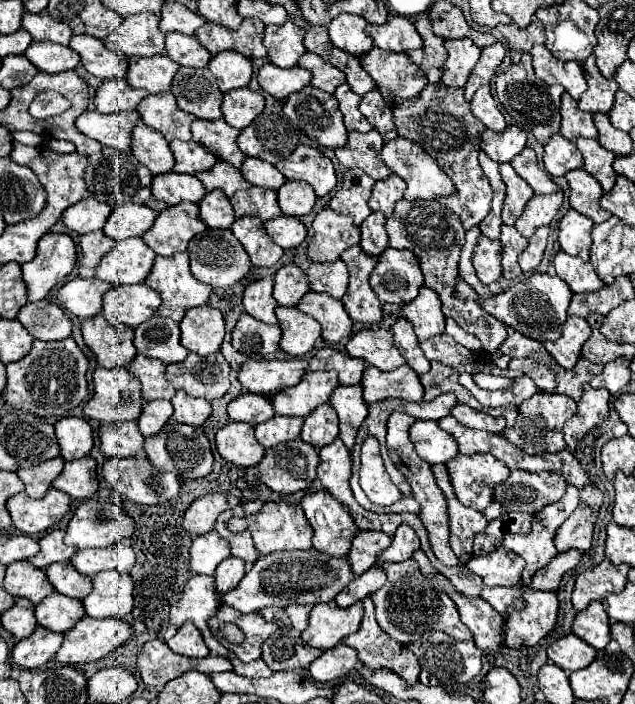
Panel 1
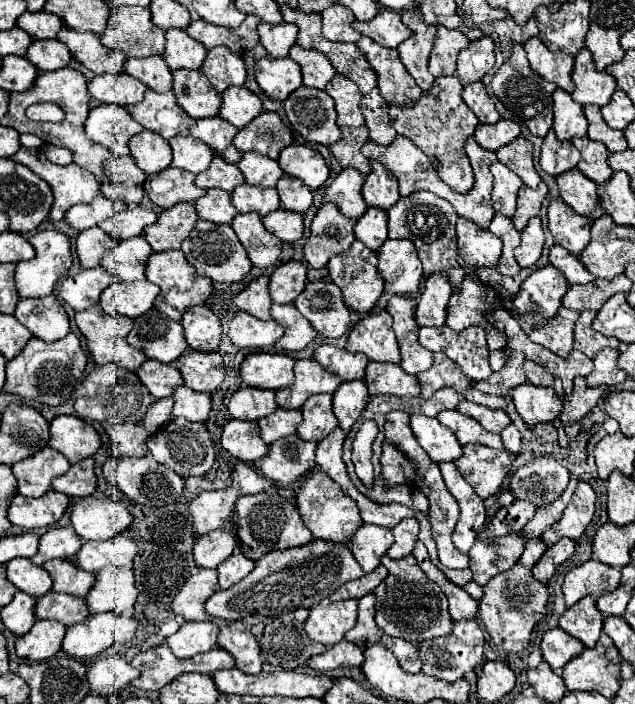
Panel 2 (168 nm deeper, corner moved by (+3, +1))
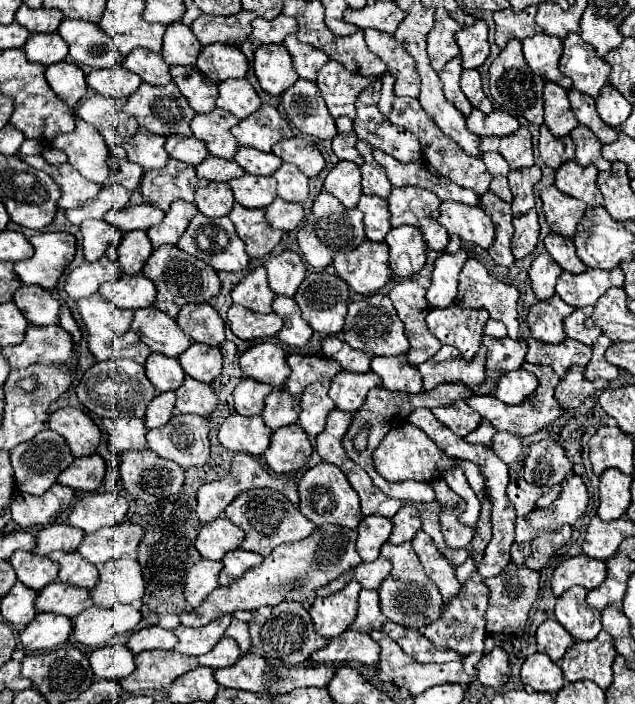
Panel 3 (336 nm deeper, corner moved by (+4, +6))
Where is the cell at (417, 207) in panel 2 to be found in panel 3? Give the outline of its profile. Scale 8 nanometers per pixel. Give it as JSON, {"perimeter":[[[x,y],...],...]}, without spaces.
{"perimeter":[[[421,187],[393,189],[387,197],[391,211],[391,227],[413,225],[421,231],[427,249],[445,253],[449,245],[449,233],[439,223],[441,199]]]}

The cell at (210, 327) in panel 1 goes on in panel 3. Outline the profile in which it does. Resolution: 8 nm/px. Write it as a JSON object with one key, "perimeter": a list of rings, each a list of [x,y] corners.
{"perimeter":[[[189,303],[177,315],[179,327],[197,343],[219,347],[225,341],[225,323],[209,303]]]}

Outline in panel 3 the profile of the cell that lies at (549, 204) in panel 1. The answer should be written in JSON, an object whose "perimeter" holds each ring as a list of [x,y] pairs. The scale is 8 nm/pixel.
{"perimeter":[[[537,165],[509,173],[509,187],[511,187],[513,197],[515,197],[515,201],[513,201],[513,215],[515,217],[521,217],[529,209],[535,207],[533,187],[539,181],[541,181],[541,169]]]}

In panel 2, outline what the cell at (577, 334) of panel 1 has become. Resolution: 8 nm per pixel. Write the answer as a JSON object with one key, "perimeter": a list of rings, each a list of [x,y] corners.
{"perimeter":[[[560,308],[550,322],[544,326],[538,326],[530,332],[530,340],[534,344],[542,344],[544,348],[552,350],[558,356],[568,356],[572,352],[572,338],[574,338],[574,320],[578,318],[578,312]]]}

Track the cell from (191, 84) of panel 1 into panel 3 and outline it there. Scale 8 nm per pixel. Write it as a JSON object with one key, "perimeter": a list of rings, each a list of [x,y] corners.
{"perimeter":[[[173,65],[171,75],[195,113],[209,113],[215,109],[215,99],[219,95],[217,83],[213,83],[211,79],[205,79],[205,75],[197,71],[197,67]]]}

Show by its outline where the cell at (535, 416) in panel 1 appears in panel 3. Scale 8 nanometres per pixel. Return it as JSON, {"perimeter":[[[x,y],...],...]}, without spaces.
{"perimeter":[[[517,369],[511,373],[501,375],[497,387],[495,387],[495,397],[507,405],[519,405],[523,403],[533,391],[539,387],[539,381],[535,375]]]}

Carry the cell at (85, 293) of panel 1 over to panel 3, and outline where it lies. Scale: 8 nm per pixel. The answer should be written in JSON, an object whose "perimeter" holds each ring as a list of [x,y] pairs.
{"perimeter":[[[101,257],[101,261],[83,263],[83,265],[75,267],[65,279],[65,291],[71,299],[79,301],[83,297],[97,293],[103,283],[107,283],[119,275],[121,275],[119,261]]]}

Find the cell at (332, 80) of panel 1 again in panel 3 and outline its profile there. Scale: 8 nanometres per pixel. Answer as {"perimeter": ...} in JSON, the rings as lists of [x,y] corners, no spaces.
{"perimeter":[[[287,35],[285,41],[283,41],[283,45],[291,53],[295,69],[297,69],[297,73],[299,73],[301,79],[315,81],[317,79],[317,71],[329,61],[327,53],[323,53],[323,51],[311,47],[311,45],[299,43],[295,35]]]}

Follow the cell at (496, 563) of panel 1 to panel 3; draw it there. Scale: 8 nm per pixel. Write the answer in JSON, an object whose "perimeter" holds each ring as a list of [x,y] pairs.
{"perimeter":[[[573,475],[563,481],[563,491],[557,501],[553,501],[543,511],[533,509],[525,517],[517,519],[515,543],[531,541],[543,533],[553,533],[563,525],[575,525],[589,505],[589,493],[581,477]]]}

